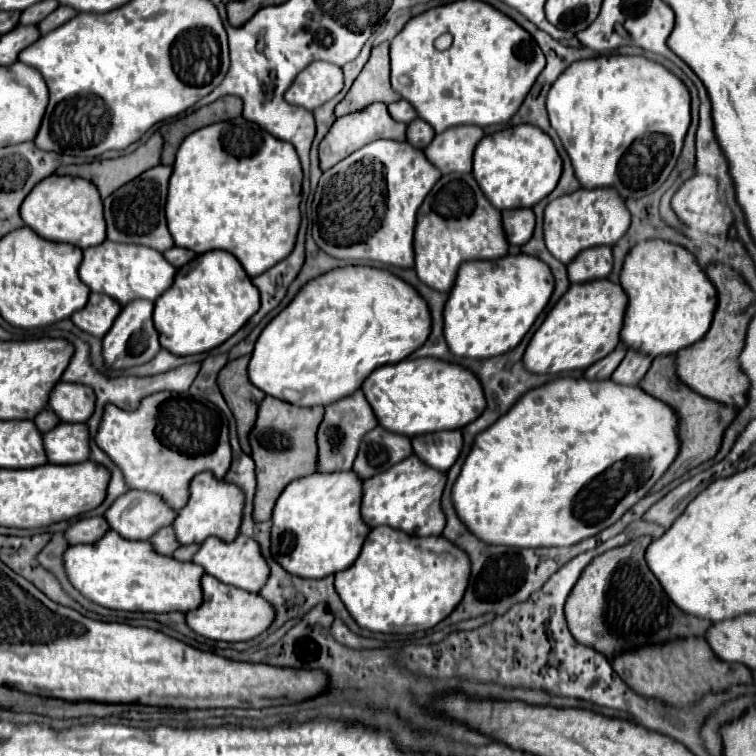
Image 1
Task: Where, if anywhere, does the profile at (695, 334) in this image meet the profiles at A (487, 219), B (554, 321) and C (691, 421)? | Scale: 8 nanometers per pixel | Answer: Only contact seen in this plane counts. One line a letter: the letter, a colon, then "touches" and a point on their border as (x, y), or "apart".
A: apart
B: touches (625, 310)
C: touches (664, 355)

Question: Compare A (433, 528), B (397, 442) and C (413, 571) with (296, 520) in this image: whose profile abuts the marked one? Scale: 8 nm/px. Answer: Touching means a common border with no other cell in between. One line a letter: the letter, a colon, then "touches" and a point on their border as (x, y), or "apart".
A: touches (360, 507)
B: touches (357, 475)
C: touches (357, 556)

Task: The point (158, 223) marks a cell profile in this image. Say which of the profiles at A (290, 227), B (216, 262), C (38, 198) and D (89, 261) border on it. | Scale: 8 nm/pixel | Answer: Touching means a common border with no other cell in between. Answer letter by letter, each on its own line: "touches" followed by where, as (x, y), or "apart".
A: touches (165, 206)
B: apart
C: touches (104, 219)
D: touches (136, 244)

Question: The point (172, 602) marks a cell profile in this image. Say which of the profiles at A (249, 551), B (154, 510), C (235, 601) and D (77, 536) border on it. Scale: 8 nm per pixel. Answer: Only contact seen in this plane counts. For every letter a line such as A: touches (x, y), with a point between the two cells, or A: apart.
A: touches (199, 565)
B: touches (126, 537)
C: touches (202, 595)
D: touches (93, 542)

